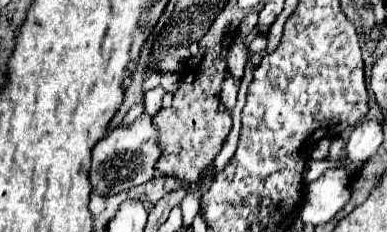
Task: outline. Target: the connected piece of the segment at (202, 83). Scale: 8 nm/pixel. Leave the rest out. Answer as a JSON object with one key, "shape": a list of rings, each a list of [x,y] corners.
{"shape":[[[208,30],[208,34],[200,40],[200,52],[198,56],[192,56],[190,60],[190,68],[188,72],[194,74],[194,82],[192,82],[192,88],[180,88],[174,98],[172,98],[172,106],[170,108],[162,108],[155,116],[154,122],[160,130],[160,146],[162,146],[162,156],[160,156],[160,162],[156,164],[158,172],[166,174],[166,176],[174,176],[182,182],[188,182],[188,184],[194,184],[202,170],[216,158],[216,154],[220,152],[220,146],[222,146],[222,140],[228,136],[230,128],[232,128],[232,118],[226,114],[226,112],[220,112],[218,110],[218,104],[220,104],[220,88],[222,88],[222,82],[224,82],[224,74],[226,74],[226,52],[228,48],[214,48],[216,36],[218,32],[212,32]]]}

